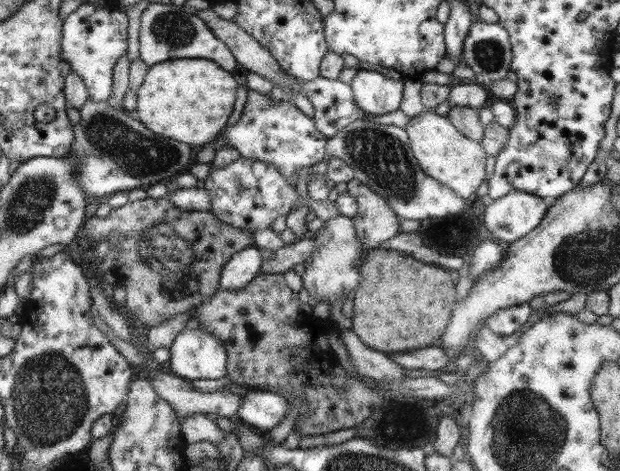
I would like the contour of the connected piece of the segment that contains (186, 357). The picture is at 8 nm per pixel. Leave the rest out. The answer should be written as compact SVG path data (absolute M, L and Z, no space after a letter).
M188 327L182 329L170 343L168 364L170 372L176 377L186 381L206 378L206 380L216 380L227 373L228 360L225 346L219 341L216 335L209 333L204 327Z

